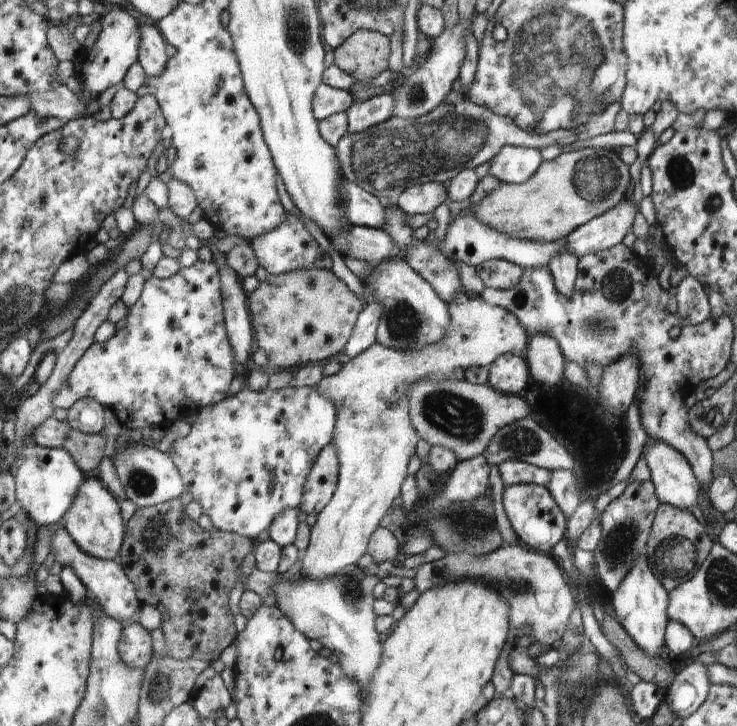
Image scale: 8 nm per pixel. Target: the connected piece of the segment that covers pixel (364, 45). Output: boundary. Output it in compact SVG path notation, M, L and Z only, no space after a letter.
M360 30L352 34L343 45L334 49L335 66L351 74L354 81L368 81L388 68L391 56L390 37L370 31Z

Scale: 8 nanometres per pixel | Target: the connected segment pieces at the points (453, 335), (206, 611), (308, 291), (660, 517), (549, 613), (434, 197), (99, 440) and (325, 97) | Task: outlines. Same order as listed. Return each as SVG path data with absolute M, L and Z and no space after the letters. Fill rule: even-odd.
M465 290L458 294L458 297L449 306L449 311L451 312L451 326L447 330L447 334L438 343L430 343L422 351L400 351L395 349L387 348L386 346L381 346L378 342L372 344L366 351L359 353L357 356L352 358L351 362L347 364L342 364L340 371L330 377L324 377L323 380L316 386L316 388L328 399L331 399L337 408L337 424L335 426L335 437L333 438L334 447L337 448L337 454L339 456L340 470L339 470L339 481L338 486L335 490L334 497L331 499L331 503L321 512L318 513L318 520L316 524L312 526L310 545L304 552L304 555L300 560L302 561L302 567L296 575L305 577L306 579L311 579L312 581L322 581L323 579L334 577L340 574L340 572L346 570L348 567L352 567L352 564L356 564L364 552L366 552L366 546L368 546L372 534L380 527L380 520L386 516L386 512L390 510L394 498L400 494L400 486L408 474L408 460L412 458L414 454L414 446L418 442L419 436L416 436L418 432L414 432L414 424L411 422L410 418L410 400L407 398L407 386L414 385L418 380L426 379L446 379L452 376L454 368L460 367L464 370L473 367L490 367L500 356L504 354L525 354L529 346L529 334L528 330L522 326L516 315L512 315L510 311L506 311L504 308L498 306L491 306L487 304L481 297L470 298L465 294Z
M179 498L152 507L138 508L127 523L124 546L118 558L126 577L135 584L142 605L153 605L164 617L160 630L174 659L196 658L212 664L236 637L234 614L228 608L228 594L240 578L240 564L252 552L252 542L242 535L220 530L202 530L191 520Z
M330 269L296 270L281 276L270 275L268 280L260 282L255 292L247 295L247 301L256 340L260 349L268 355L268 364L265 367L247 372L247 386L254 391L267 389L269 376L276 370L302 366L302 364L311 365L311 362L318 363L320 360L326 362L328 358L331 359L344 350L351 341L359 315L365 305Z
M665 503L659 504L644 554L647 564L654 569L654 574L668 592L695 576L698 565L710 556L710 548L713 548L710 536L690 511Z
M521 543L503 545L496 551L486 555L474 555L468 551L447 553L439 545L435 545L420 555L406 558L407 569L419 566L414 576L415 590L427 592L435 587L444 587L449 583L471 581L481 583L494 590L511 607L511 634L508 644L502 648L492 676L495 693L502 696L510 694L511 679L514 675L509 666L509 656L521 629L529 629L537 646L553 646L562 640L572 612L578 607L576 594L570 586L569 576L564 574L559 561L553 557L531 550Z
M436 182L418 184L404 190L397 204L407 215L434 213L441 204L448 202L445 185Z
M72 429L62 449L65 449L86 473L99 468L105 457L105 446L104 434L82 433Z
M326 84L320 85L313 102L315 118L321 122L331 115L346 113L353 104L353 96L350 91L339 90Z

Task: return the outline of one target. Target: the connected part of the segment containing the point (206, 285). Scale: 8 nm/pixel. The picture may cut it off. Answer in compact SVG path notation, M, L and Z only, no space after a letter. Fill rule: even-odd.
M198 260L189 268L182 268L174 276L170 278L155 278L152 276L146 279L146 283L138 301L130 308L128 316L128 324L117 331L110 340L100 344L94 342L92 347L82 356L82 359L74 366L71 371L69 380L60 388L59 394L53 399L53 408L70 409L76 402L84 398L92 398L103 404L104 407L110 408L116 418L120 421L123 428L136 430L138 428L154 428L160 427L165 430L170 428L170 422L176 420L176 416L184 416L184 414L192 414L198 412L204 406L216 405L220 400L224 401L228 396L228 388L230 388L230 380L236 374L236 354L233 351L233 346L229 341L229 335L226 328L226 316L223 314L223 296L222 284L219 280L219 270L216 262L208 263Z

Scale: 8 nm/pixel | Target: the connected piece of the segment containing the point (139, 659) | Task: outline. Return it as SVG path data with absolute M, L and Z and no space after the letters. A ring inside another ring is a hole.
M139 623L123 625L119 654L128 667L146 668L154 658L157 639Z

